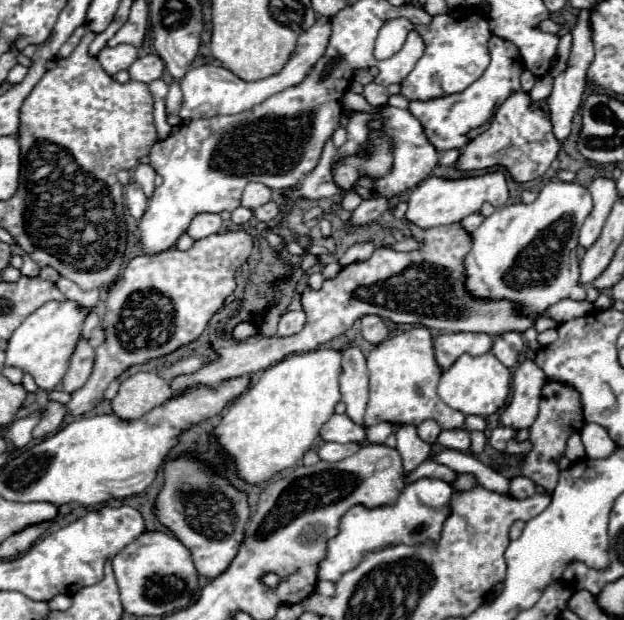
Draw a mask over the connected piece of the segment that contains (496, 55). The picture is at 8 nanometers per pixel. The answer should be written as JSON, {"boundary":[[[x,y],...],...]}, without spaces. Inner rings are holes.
{"boundary":[[[495,34],[489,38],[489,54],[491,62],[483,76],[475,80],[467,90],[451,96],[443,96],[437,100],[427,102],[411,102],[409,112],[421,122],[425,136],[435,146],[435,150],[445,152],[453,148],[463,148],[471,140],[471,132],[491,122],[495,108],[515,90],[519,90],[519,76],[521,76],[521,56],[513,42],[497,38]]]}

